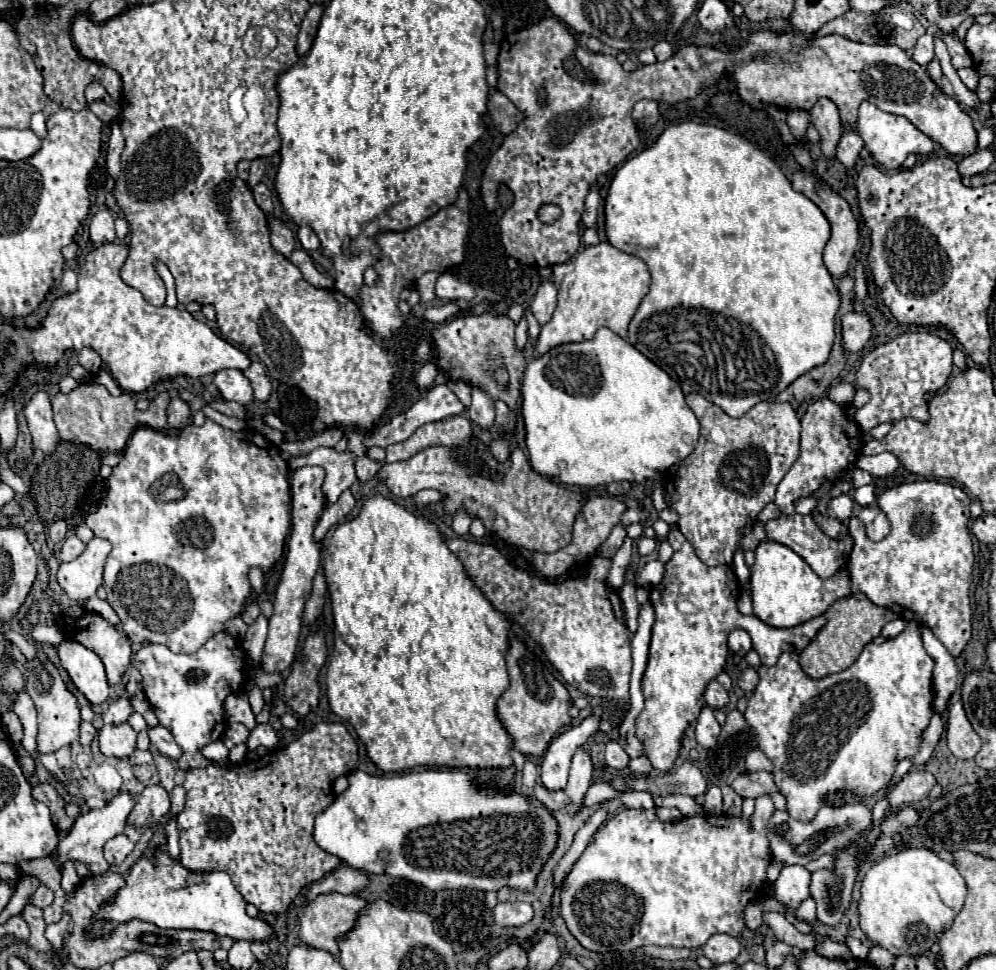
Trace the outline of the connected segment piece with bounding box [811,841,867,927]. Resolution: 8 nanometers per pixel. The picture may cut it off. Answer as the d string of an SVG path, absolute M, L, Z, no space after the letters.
M865 841L851 845L835 855L833 871L819 871L811 875L811 897L817 901L817 919L829 927L835 927L853 899L853 887L857 881L855 855L865 849Z

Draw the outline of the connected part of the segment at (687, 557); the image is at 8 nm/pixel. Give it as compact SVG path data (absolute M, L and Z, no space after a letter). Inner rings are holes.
M673 527L669 531L667 541L671 543L675 553L673 553L671 561L665 565L663 581L651 589L651 605L655 609L655 625L653 625L653 635L651 635L651 645L649 645L647 669L645 669L643 679L641 679L641 691L645 695L645 709L639 713L639 717L635 721L635 735L643 743L645 755L649 757L651 765L661 773L669 773L673 769L673 765L679 757L683 735L685 735L687 727L691 725L691 721L697 719L697 715L703 707L703 693L705 693L709 681L713 681L723 671L723 665L725 665L727 655L729 655L727 635L733 629L743 628L746 630L752 639L752 648L760 656L761 664L773 666L777 663L779 655L785 651L801 653L815 639L819 629L827 623L827 615L819 615L819 617L815 617L803 625L791 627L791 629L775 629L775 627L761 623L754 614L741 615L737 611L737 599L735 599L737 587L733 585L733 583L737 583L737 577L733 575L733 569L731 569L731 577L729 577L727 565L707 567L695 555L695 549L691 547L691 543L683 537L683 533L677 527ZM681 601L689 601L695 607L695 611L693 613L681 613L677 609L677 605Z

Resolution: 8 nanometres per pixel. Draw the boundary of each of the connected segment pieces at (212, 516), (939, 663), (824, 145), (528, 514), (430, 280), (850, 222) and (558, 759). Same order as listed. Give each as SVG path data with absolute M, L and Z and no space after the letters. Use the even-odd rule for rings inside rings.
M207 419L201 427L189 423L179 431L179 435L161 435L159 431L151 427L137 427L125 447L125 453L121 457L121 463L113 469L109 477L109 493L107 499L101 503L101 507L91 513L85 523L87 527L107 541L111 541L113 551L107 557L105 563L105 575L103 575L103 587L107 591L107 603L115 609L115 613L121 619L123 631L131 639L131 643L161 643L169 647L173 653L195 653L209 637L223 631L223 623L237 617L243 607L245 599L251 593L251 585L247 579L249 567L261 567L263 571L269 571L271 565L284 554L287 537L291 531L291 517L289 503L290 483L289 467L287 461L281 459L279 449L265 441L263 435L257 431L231 431L225 429L211 419Z
M919 627L919 631L921 631L921 639L923 639L925 651L935 661L935 667L933 667L933 691L935 691L933 709L935 709L935 713L945 713L949 697L951 697L951 693L957 687L959 671L957 671L953 655L933 635L933 631L929 627Z
M819 99L815 107L809 111L815 129L821 135L821 151L827 159L835 157L835 147L843 135L839 111L831 99Z
M479 435L459 447L435 445L419 451L411 459L385 463L377 471L377 479L383 481L397 499L413 497L421 489L435 489L443 495L441 503L449 517L455 517L457 511L463 509L471 519L479 517L485 529L505 543L541 553L555 553L569 545L573 521L585 503L579 493L537 475L517 443L513 443L509 459L501 463L491 455Z
M429 271L429 273L425 273L425 275L417 281L417 291L421 293L421 301L423 301L423 303L431 301L431 289L435 287L435 281L439 279L439 275L441 275L441 273Z
M803 171L793 175L793 187L795 187L799 193L803 193L805 197L809 197L809 199L823 211L823 215L827 217L827 221L831 223L831 237L829 237L829 241L827 241L827 245L825 245L823 261L825 261L825 267L827 267L827 271L831 273L831 277L835 277L835 279L845 277L847 271L849 271L851 259L853 259L853 255L855 255L855 247L857 247L857 243L859 243L859 227L857 227L857 221L855 221L853 213L851 213L851 209L849 209L849 203L847 203L845 199L841 199L841 197L839 197L835 191L831 191L829 187L817 185L815 179L813 179L811 175L803 173Z
M597 705L581 725L571 727L569 731L557 735L541 763L541 781L547 789L565 789L569 777L569 763L577 747L587 743L587 739L599 729L601 717L605 713L603 705Z

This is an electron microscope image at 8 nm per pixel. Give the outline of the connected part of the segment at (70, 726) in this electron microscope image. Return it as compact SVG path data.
M51 661L37 663L37 667L27 675L25 683L27 693L31 695L37 707L39 719L39 735L37 735L37 753L55 753L61 747L69 747L73 741L79 739L79 705L75 695L63 683L57 667Z

